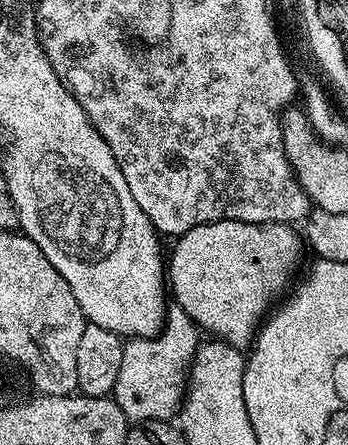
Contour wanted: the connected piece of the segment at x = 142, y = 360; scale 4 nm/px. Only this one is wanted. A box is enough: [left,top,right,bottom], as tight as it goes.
[113,304,201,421]

